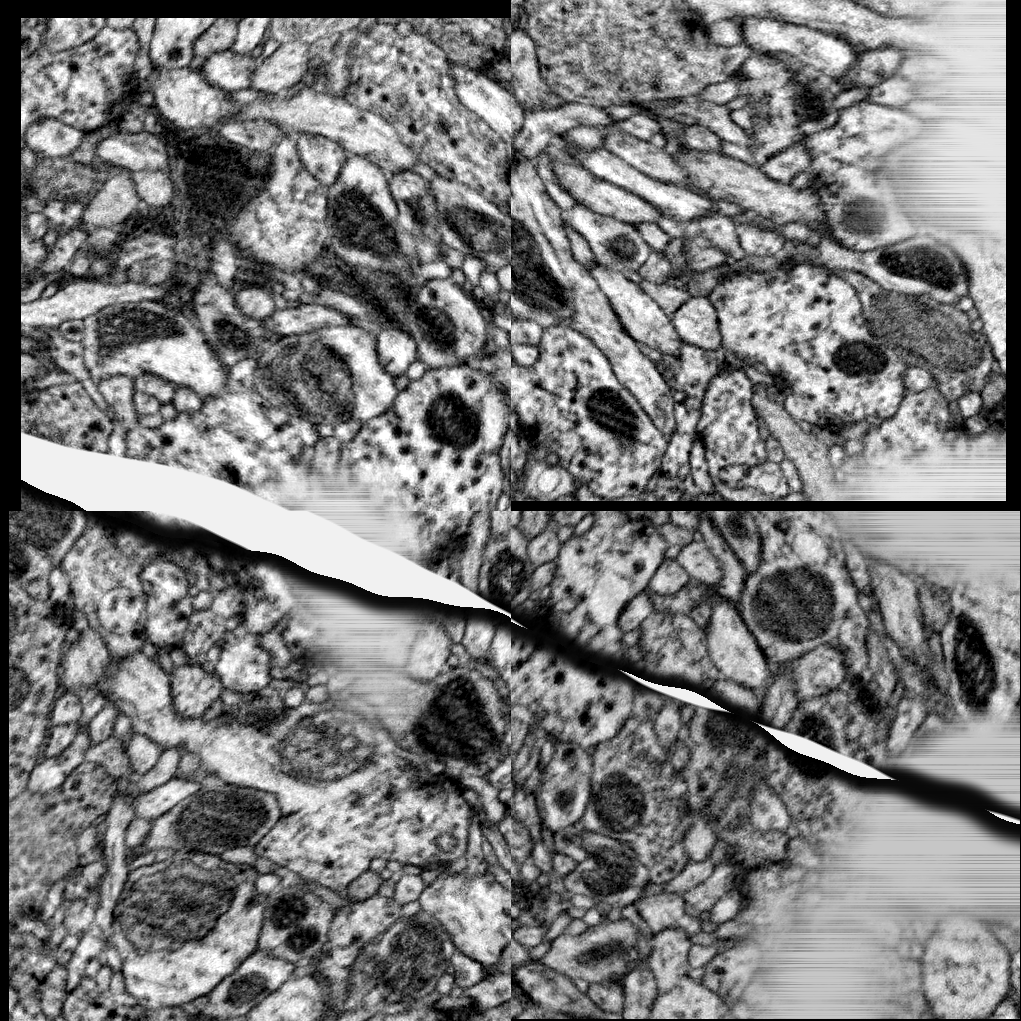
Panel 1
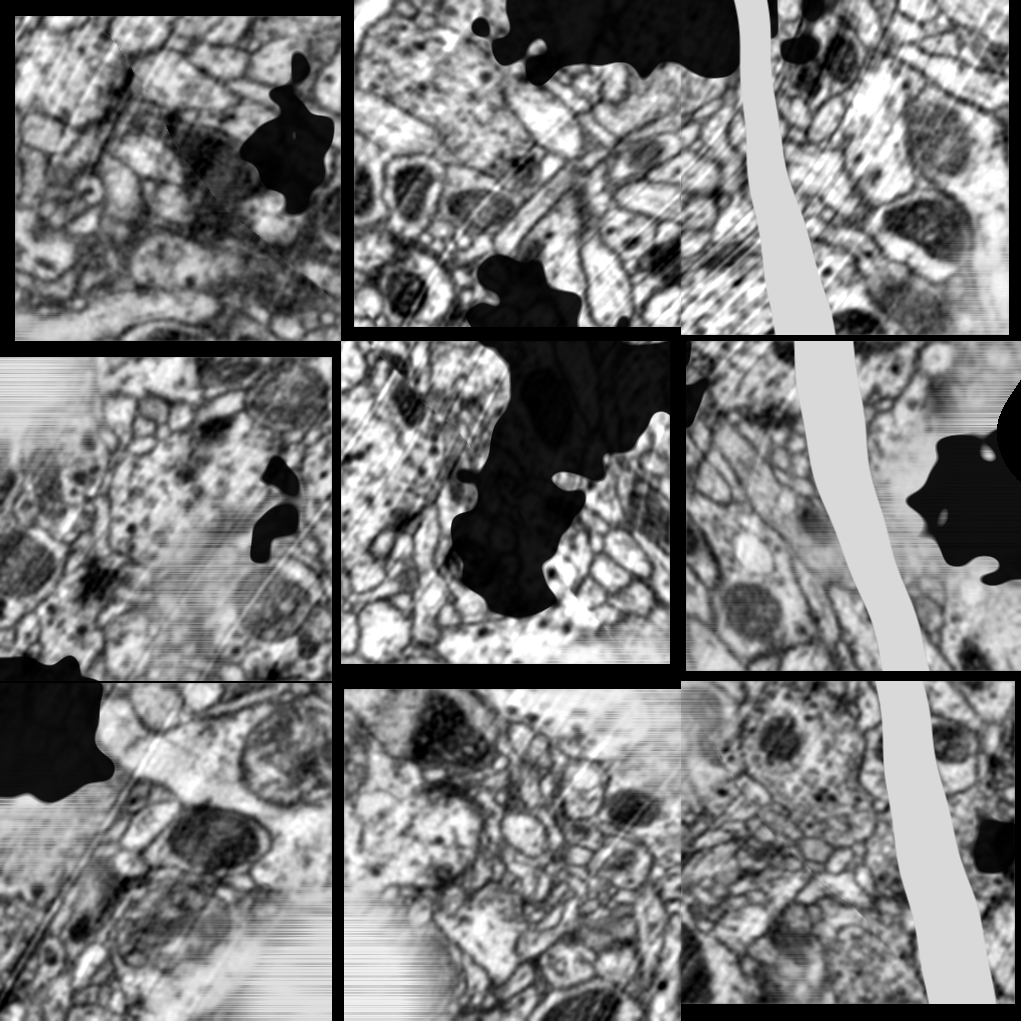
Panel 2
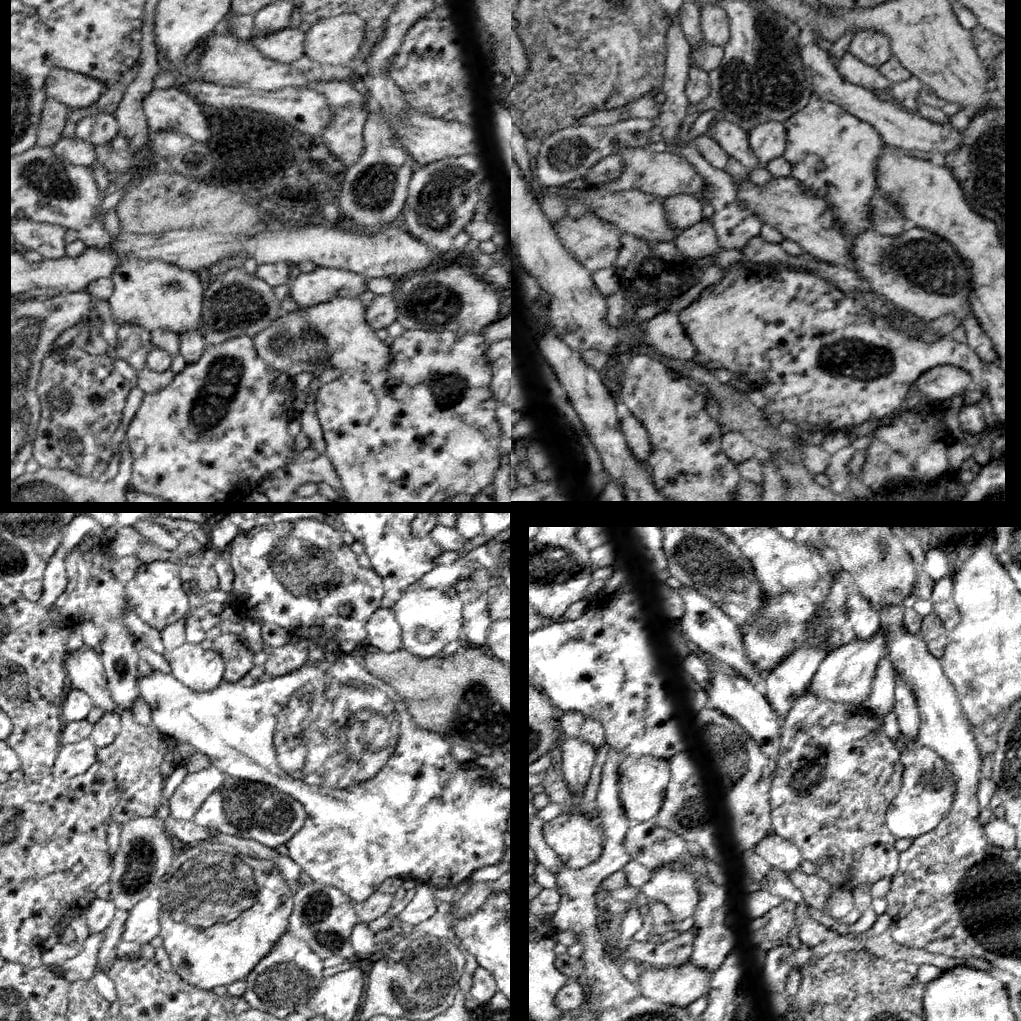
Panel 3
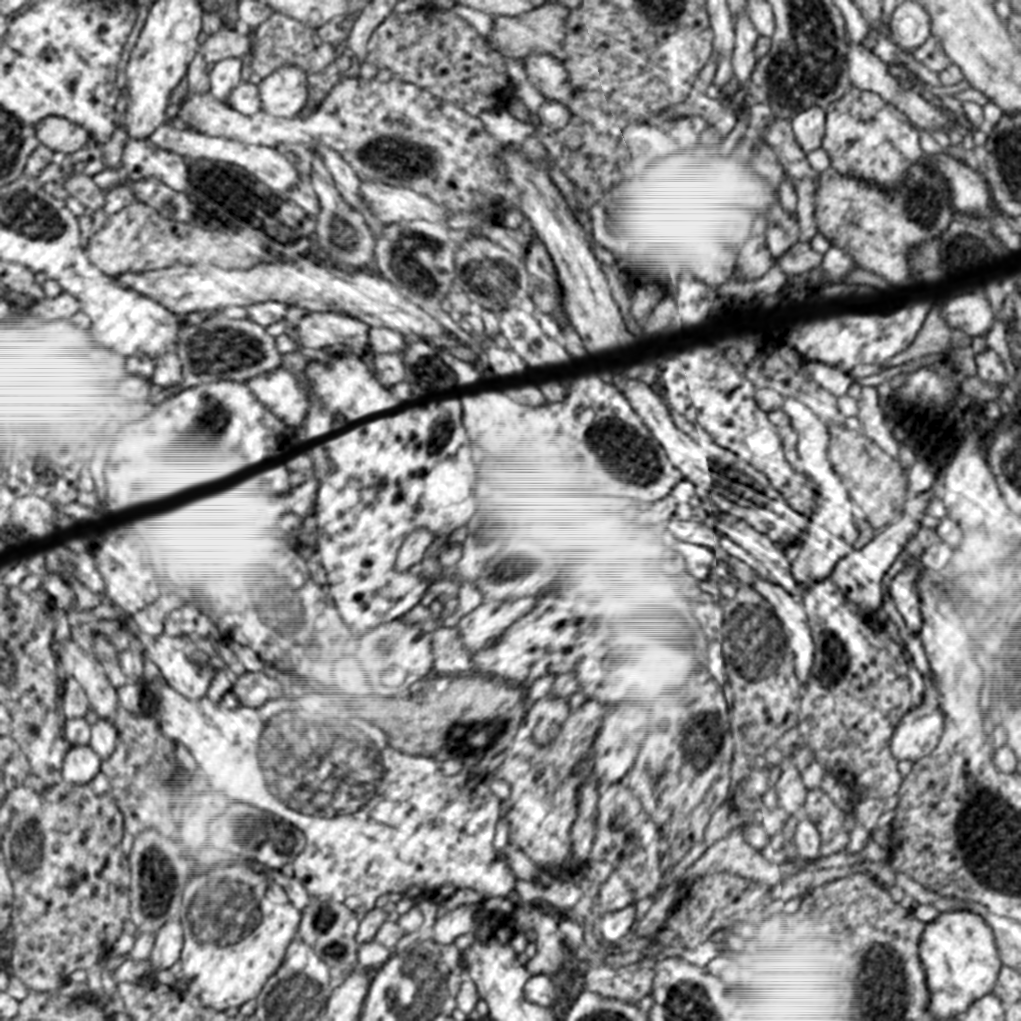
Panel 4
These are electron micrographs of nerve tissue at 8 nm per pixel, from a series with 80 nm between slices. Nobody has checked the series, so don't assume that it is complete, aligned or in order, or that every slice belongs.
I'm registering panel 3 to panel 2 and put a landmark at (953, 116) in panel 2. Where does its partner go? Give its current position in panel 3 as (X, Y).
(910, 162)

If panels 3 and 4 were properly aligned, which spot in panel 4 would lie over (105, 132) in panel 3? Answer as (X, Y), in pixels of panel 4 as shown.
(87, 174)

